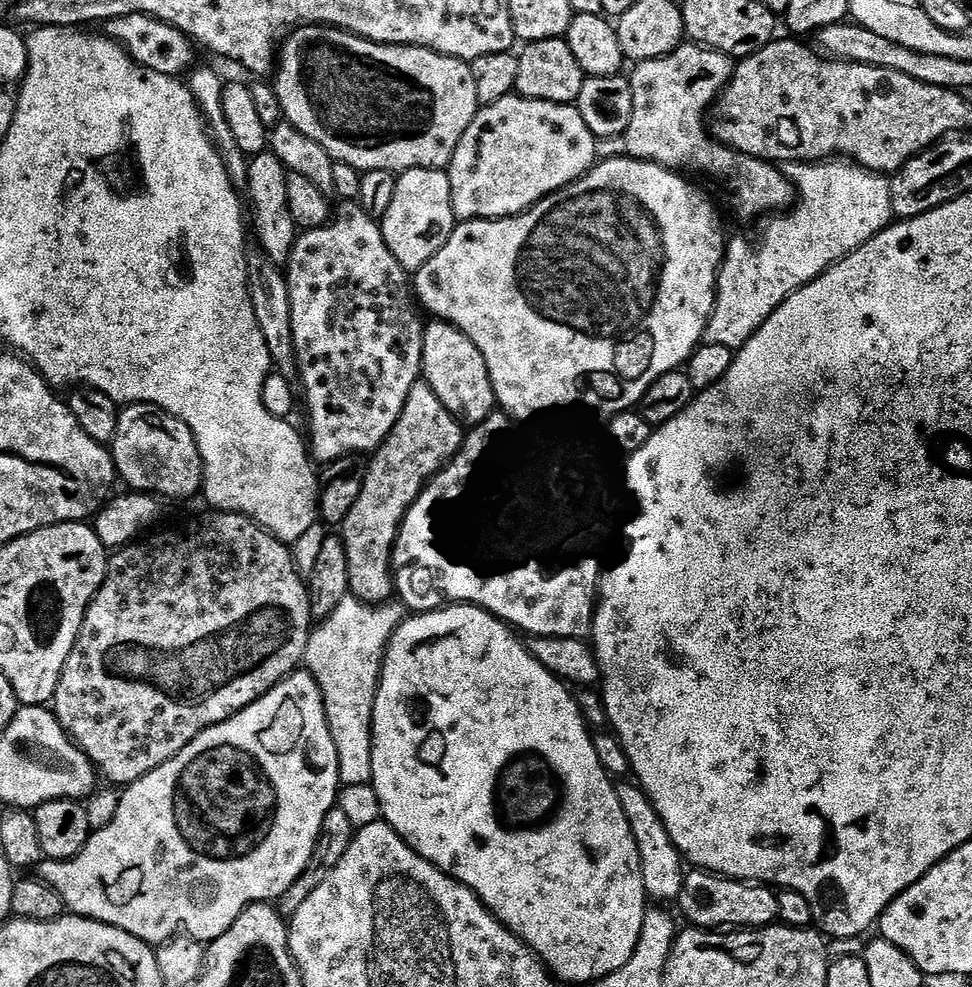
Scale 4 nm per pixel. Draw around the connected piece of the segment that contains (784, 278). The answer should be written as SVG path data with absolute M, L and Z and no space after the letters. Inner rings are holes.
M847 158L792 162L787 165L786 175L798 193L794 204L797 212L789 211L769 219L769 224L764 228L764 237L760 240L760 248L752 249L744 240L736 240L733 244L731 241L731 255L733 252L736 256L744 256L744 260L728 258L720 265L716 282L716 309L708 320L706 333L709 344L733 350L743 348L744 343L767 322L770 314L774 314L774 310L778 310L778 306L786 302L786 298L806 287L812 280L817 280L833 264L859 250L863 244L870 242L893 223L892 185L887 175L869 172L867 168L861 168Z

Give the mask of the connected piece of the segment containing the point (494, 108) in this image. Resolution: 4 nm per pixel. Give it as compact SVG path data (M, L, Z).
M519 94L483 105L477 111L474 122L470 122L466 134L462 134L462 142L458 142L458 150L454 150L454 158L446 169L457 221L501 220L527 212L539 200L545 200L567 184L582 179L597 163L596 147L596 136L590 126L582 122L582 114L573 105L535 100Z

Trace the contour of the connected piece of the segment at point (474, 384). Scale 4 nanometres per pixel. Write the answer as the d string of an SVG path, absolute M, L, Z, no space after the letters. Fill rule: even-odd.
M433 319L424 329L424 345L422 346L422 380L438 394L442 406L450 410L450 414L462 426L475 426L486 422L497 411L496 391L490 382L490 374L486 370L486 358L482 358L482 350L462 334L452 324L444 320Z

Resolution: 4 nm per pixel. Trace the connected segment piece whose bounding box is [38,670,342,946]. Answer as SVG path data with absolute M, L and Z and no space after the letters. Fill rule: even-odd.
M297 670L292 675L275 684L262 698L258 698L241 712L235 712L220 724L210 726L194 738L174 758L162 766L150 770L133 784L127 785L119 793L120 801L114 818L104 828L93 831L82 850L69 860L45 858L38 869L39 879L45 880L64 899L64 907L69 913L85 916L87 920L97 920L115 928L126 930L134 938L149 946L159 946L183 934L194 940L211 942L226 934L230 926L252 904L279 901L281 896L294 886L294 882L313 863L312 855L322 830L322 822L331 808L337 807L338 793L342 785L338 774L338 750L334 750L334 738L326 718L320 688L316 679L306 670Z

